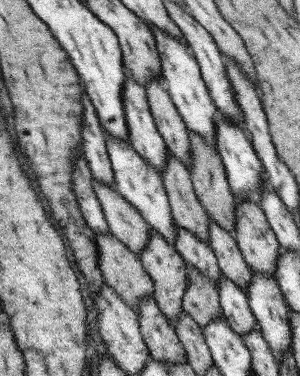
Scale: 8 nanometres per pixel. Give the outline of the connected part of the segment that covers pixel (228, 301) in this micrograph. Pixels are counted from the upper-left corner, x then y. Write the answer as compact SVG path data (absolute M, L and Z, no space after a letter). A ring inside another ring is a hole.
M223 275L219 279L219 304L221 305L223 316L228 323L242 337L251 332L257 325L257 319L252 313L247 293L240 291L241 287L230 281Z

